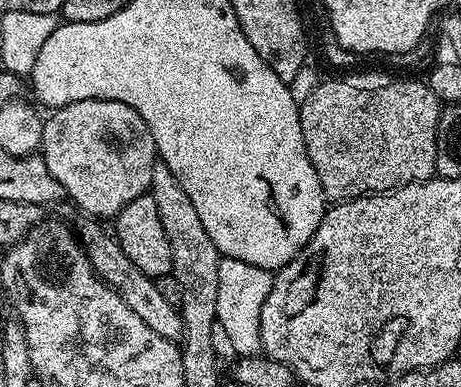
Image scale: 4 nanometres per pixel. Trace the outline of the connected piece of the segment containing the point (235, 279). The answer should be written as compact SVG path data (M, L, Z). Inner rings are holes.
M225 257L218 260L218 292L216 293L216 309L218 317L216 322L222 326L224 333L228 333L228 338L232 345L236 345L239 356L254 357L262 351L260 341L260 309L264 307L264 301L274 284L274 275L269 271L260 269L256 265L248 265L248 261L236 261Z

